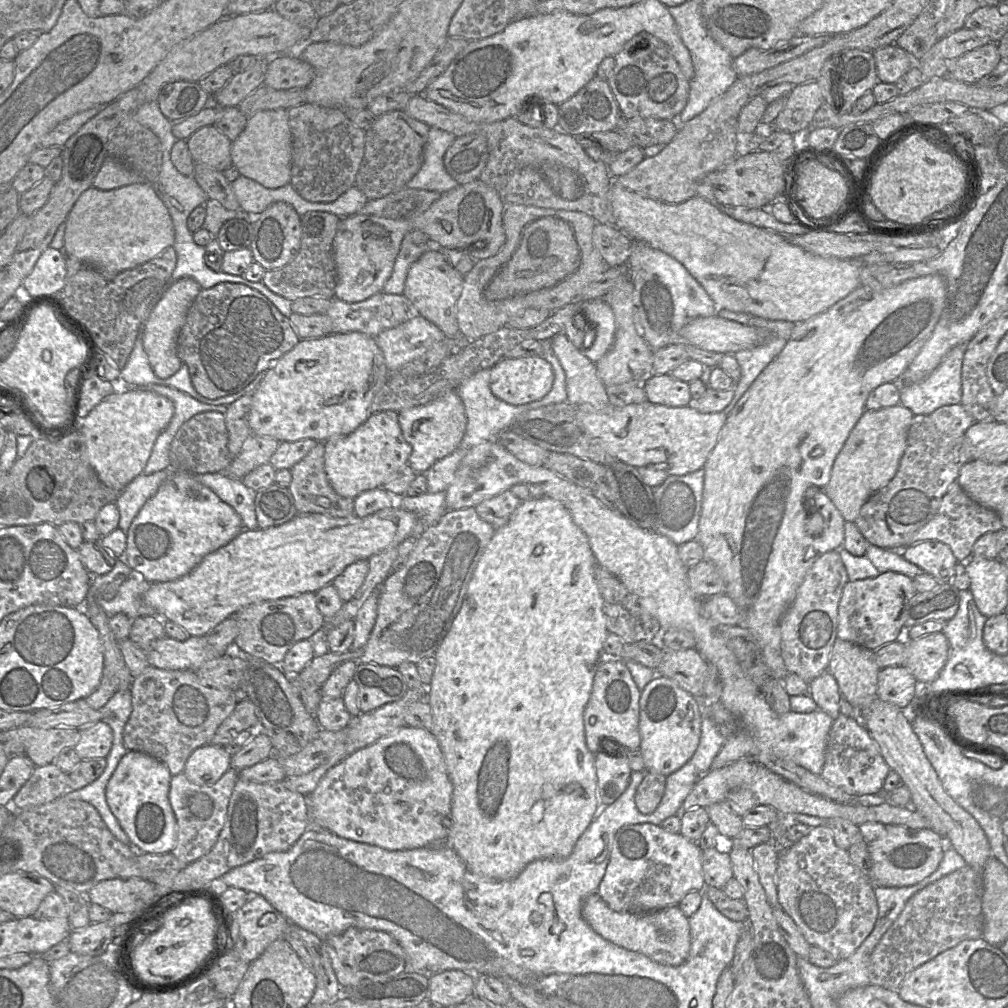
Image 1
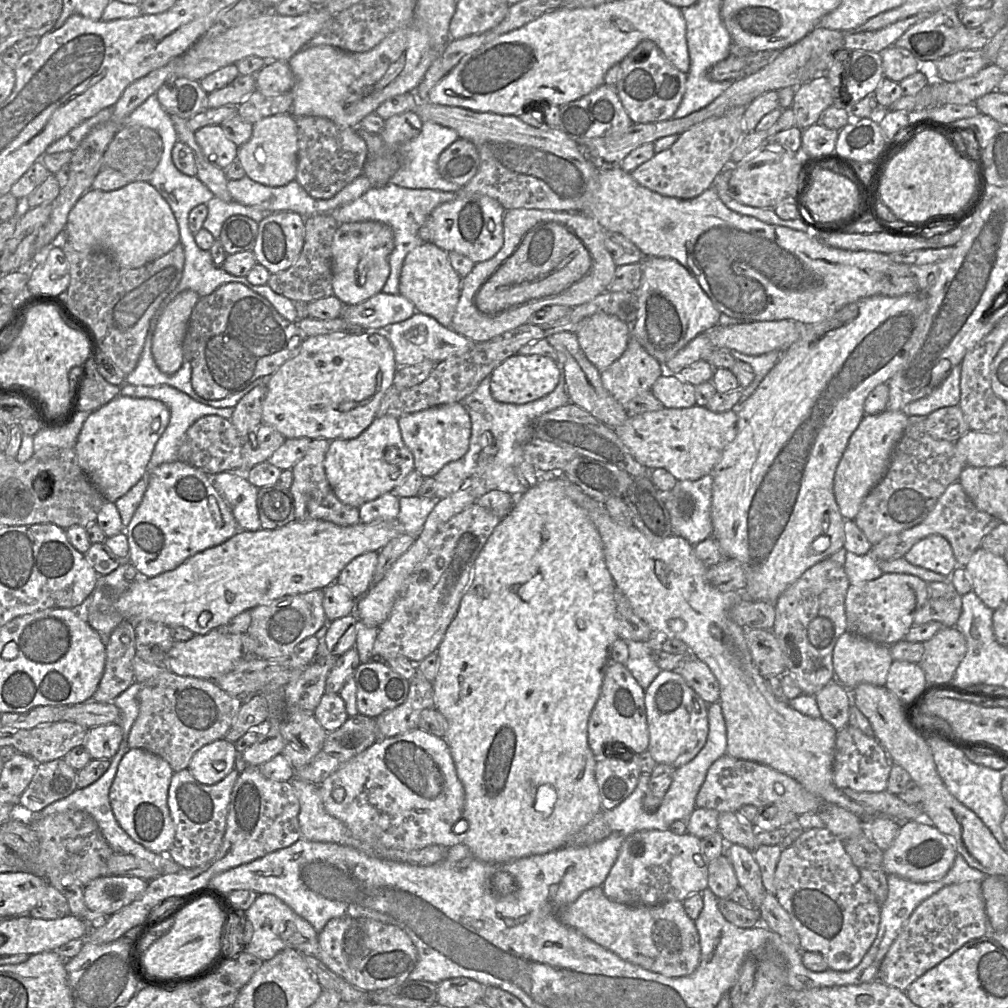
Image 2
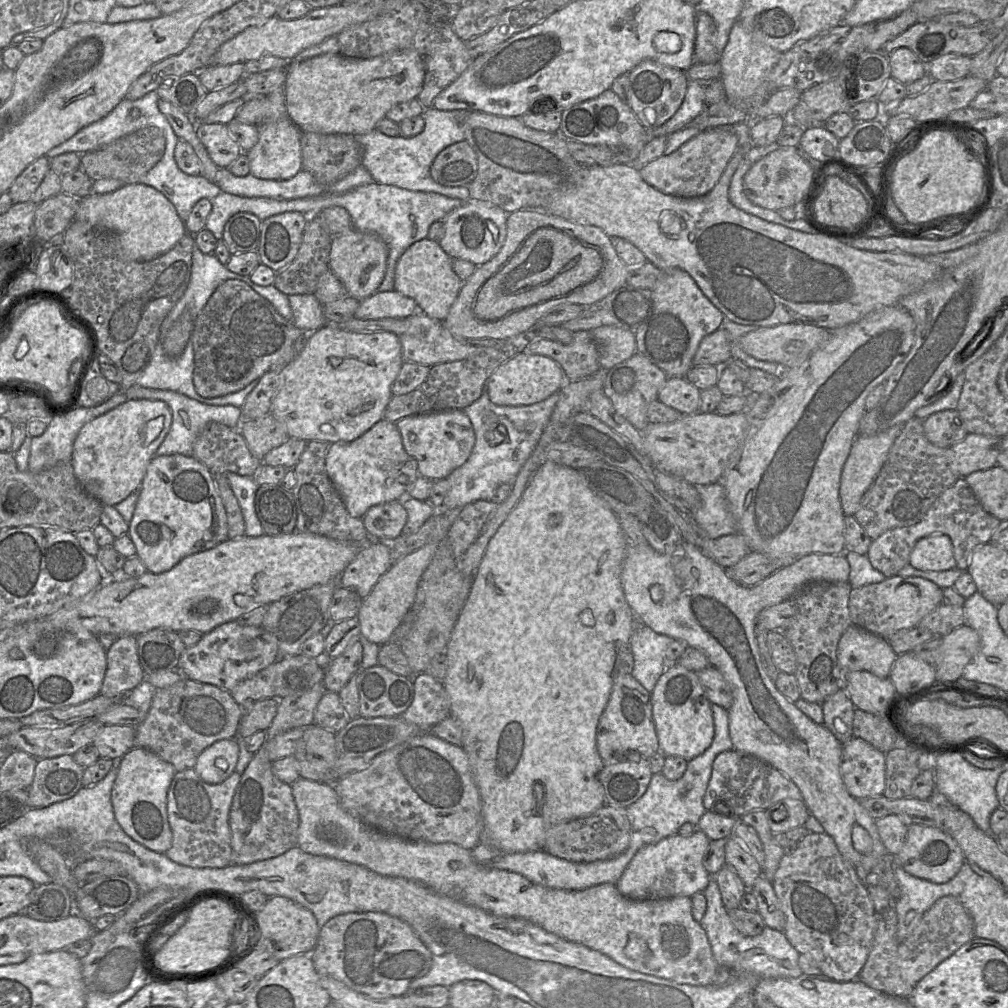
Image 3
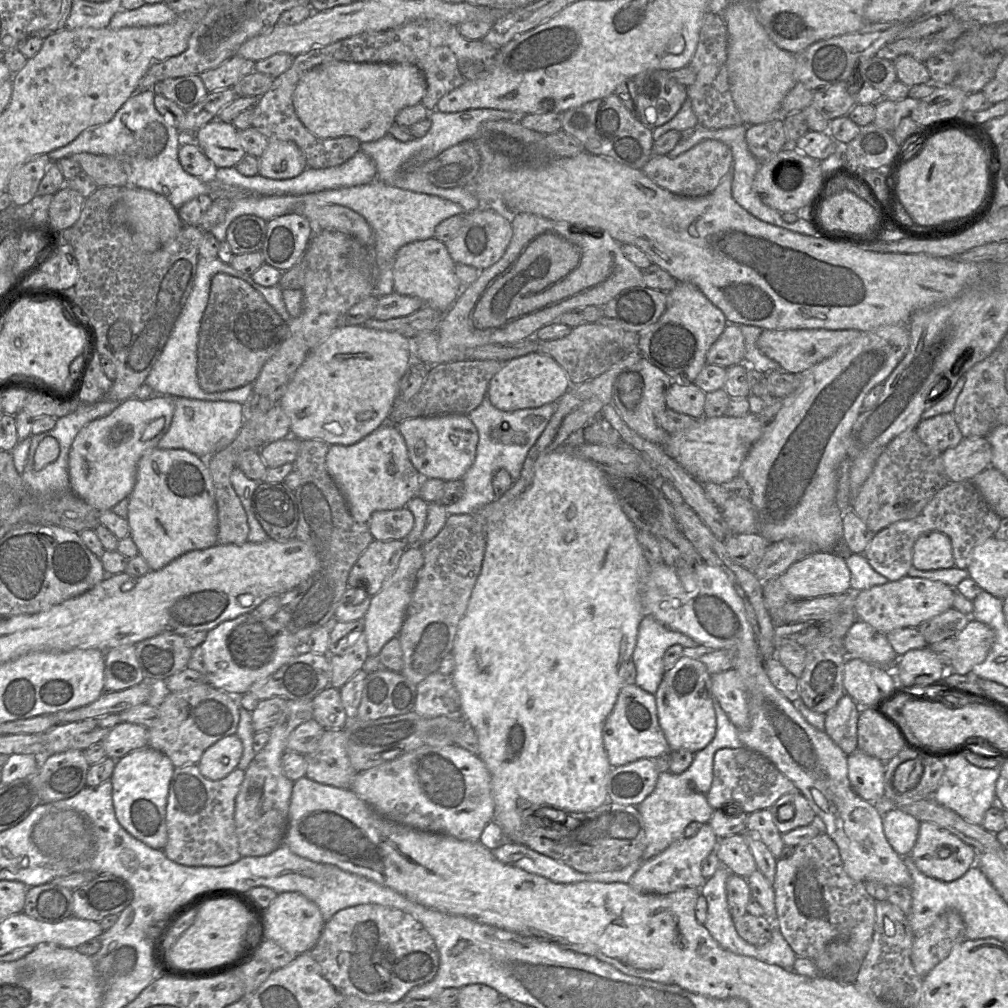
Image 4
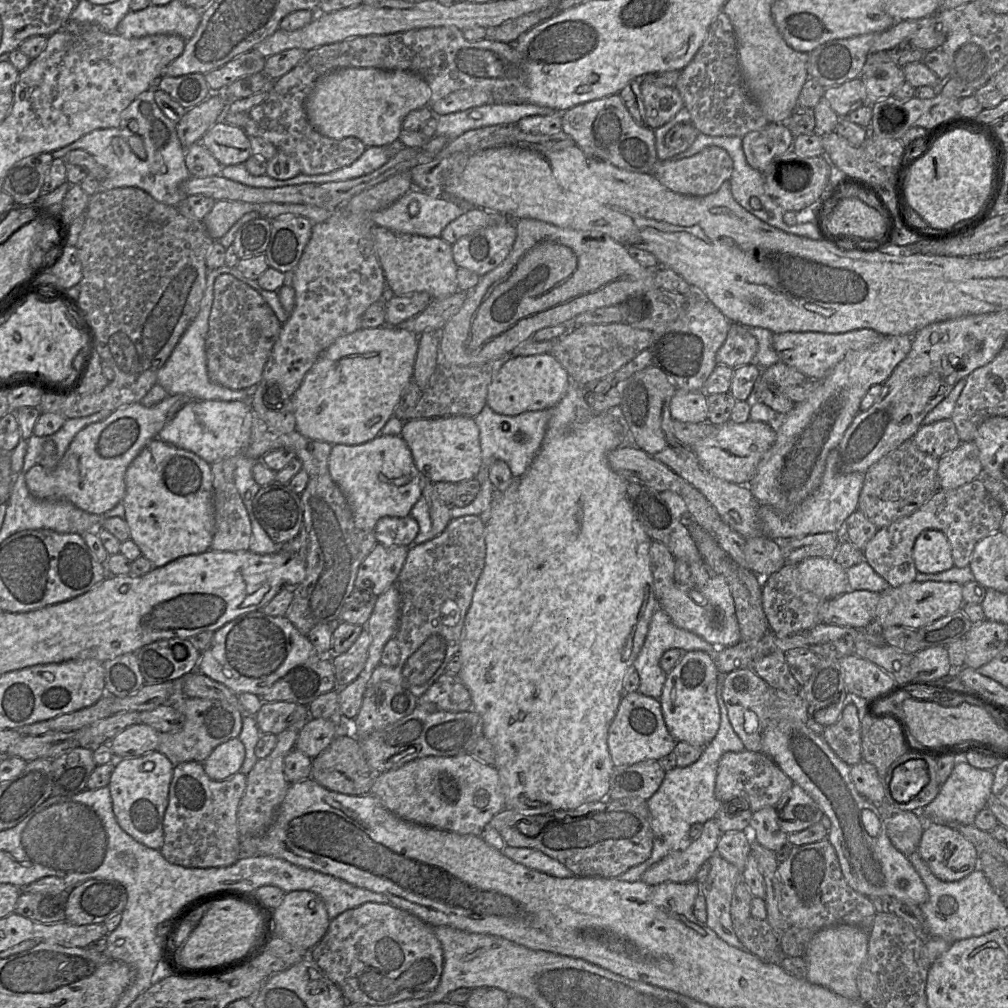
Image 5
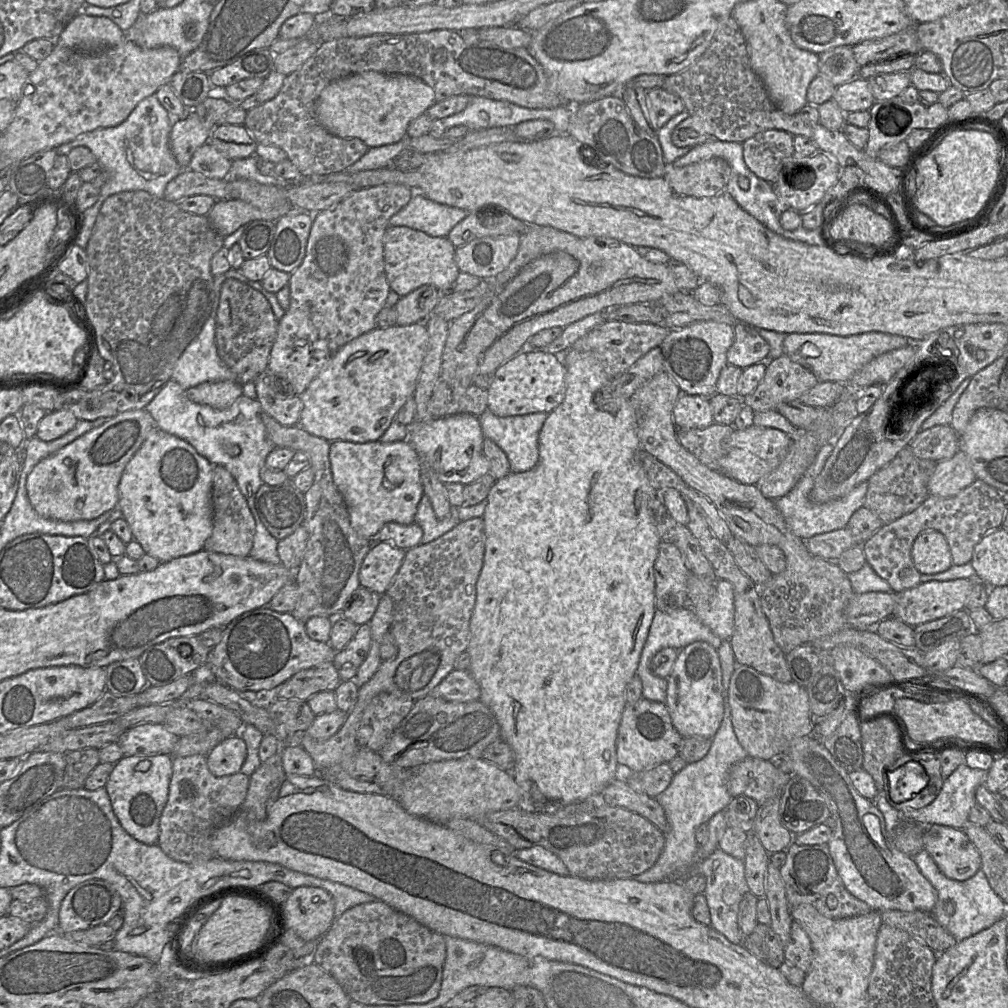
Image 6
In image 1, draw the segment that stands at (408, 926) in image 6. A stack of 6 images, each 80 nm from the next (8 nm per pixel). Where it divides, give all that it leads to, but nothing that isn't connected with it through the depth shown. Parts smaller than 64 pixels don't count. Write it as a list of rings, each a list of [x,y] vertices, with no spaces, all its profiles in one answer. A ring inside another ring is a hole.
[[[350,927],[339,935],[324,940],[332,968],[342,988],[361,980],[384,981],[405,971],[405,953],[400,944],[388,933]]]

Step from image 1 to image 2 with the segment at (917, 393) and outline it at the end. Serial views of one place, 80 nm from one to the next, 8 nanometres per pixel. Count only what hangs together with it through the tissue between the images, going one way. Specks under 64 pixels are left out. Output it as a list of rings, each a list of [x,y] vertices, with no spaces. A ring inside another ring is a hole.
[[[958,364],[930,394],[909,403],[903,411],[908,416],[926,417],[939,408],[958,405],[960,402],[960,378],[961,364]]]

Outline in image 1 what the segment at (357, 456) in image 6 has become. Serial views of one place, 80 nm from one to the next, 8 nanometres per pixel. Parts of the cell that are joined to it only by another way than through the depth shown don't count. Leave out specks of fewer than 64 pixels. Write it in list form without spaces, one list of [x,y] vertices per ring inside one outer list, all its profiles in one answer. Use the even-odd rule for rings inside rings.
[[[387,410],[371,414],[348,435],[324,441],[325,472],[337,494],[354,499],[360,493],[382,488],[404,465],[408,464],[412,446],[404,439],[398,412]]]

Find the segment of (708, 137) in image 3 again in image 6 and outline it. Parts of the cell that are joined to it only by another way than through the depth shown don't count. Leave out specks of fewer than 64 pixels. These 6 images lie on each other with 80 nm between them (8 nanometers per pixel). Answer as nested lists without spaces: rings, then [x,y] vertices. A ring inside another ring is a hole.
[[[712,157],[680,168],[666,164],[663,177],[677,195],[704,198],[724,191],[730,175],[727,161]]]

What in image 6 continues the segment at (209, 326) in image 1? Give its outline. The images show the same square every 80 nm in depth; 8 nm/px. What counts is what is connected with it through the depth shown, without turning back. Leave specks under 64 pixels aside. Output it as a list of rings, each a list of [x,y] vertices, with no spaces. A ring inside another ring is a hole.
[[[232,278],[222,284],[216,315],[215,344],[220,359],[236,374],[239,383],[255,382],[258,376],[267,371],[277,329],[278,320],[260,292]]]

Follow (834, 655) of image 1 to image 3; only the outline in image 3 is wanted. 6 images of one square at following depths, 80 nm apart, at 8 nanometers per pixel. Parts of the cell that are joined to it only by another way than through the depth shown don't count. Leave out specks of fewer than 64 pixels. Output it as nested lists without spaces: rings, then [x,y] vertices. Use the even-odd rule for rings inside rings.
[[[856,625],[844,631],[837,646],[838,662],[844,673],[866,670],[886,678],[897,657],[888,639]]]

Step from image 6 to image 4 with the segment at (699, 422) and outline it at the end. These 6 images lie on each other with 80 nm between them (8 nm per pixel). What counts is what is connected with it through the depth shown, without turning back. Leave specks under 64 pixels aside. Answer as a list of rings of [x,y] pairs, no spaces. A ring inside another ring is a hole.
[[[672,382],[666,392],[667,408],[694,419],[704,417],[705,393],[696,385]]]

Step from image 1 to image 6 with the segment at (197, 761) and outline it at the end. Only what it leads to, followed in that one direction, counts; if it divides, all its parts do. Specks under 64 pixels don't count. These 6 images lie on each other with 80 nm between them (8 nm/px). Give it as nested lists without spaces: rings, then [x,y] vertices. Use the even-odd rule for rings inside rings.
[[[231,736],[217,744],[206,758],[209,771],[216,777],[238,773],[247,758],[246,743]]]

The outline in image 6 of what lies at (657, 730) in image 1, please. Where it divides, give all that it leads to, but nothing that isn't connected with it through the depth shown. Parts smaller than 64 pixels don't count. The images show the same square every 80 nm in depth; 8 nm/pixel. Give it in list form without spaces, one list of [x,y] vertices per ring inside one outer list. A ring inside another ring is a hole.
[[[697,641],[678,651],[667,678],[665,701],[673,727],[683,738],[712,739],[724,716],[722,672],[717,650],[707,642]]]

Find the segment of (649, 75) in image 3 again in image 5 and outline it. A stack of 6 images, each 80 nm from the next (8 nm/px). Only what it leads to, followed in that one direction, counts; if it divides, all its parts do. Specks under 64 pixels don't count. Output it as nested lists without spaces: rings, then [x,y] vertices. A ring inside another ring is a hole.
[[[642,81],[645,125],[657,129],[670,121],[683,107],[683,98],[675,86],[662,86]]]

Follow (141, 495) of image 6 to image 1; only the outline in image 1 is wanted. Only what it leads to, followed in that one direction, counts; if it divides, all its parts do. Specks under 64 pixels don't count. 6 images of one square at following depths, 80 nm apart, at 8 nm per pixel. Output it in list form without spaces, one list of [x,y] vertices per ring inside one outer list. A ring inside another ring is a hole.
[[[172,471],[171,475],[166,479],[166,481],[159,487],[154,496],[152,496],[141,508],[136,517],[133,519],[128,531],[127,531],[127,542],[126,550],[123,555],[126,563],[131,567],[131,569],[136,570],[145,578],[145,580],[150,583],[154,582],[167,582],[173,581],[189,574],[202,560],[203,558],[211,552],[225,546],[230,541],[232,541],[242,530],[244,529],[241,517],[237,512],[229,506],[227,503],[223,502],[211,489],[202,485],[193,474],[187,472]]]

